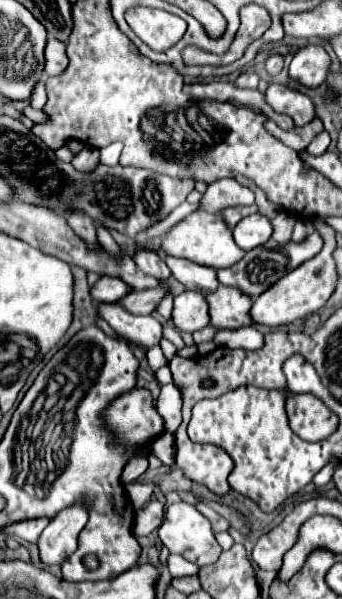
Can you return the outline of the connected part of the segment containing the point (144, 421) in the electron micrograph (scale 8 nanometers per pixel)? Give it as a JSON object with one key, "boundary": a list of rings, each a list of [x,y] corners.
{"boundary":[[[136,387],[130,393],[118,397],[112,401],[106,415],[106,425],[130,447],[142,447],[164,431],[162,417],[152,405],[148,389]]]}

